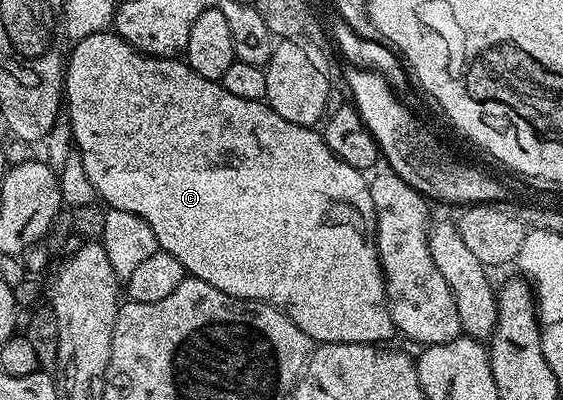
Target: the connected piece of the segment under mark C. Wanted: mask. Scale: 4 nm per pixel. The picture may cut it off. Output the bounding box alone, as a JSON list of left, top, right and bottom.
[63,32,395,344]

